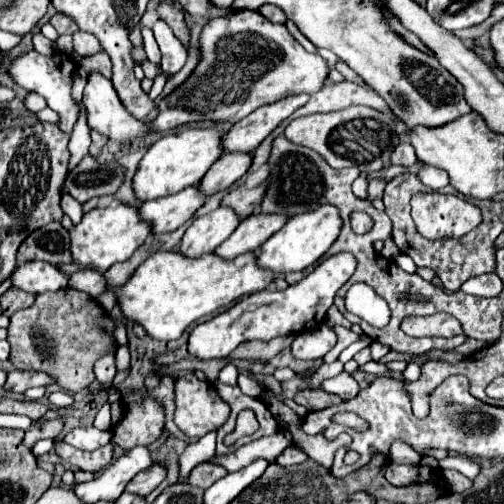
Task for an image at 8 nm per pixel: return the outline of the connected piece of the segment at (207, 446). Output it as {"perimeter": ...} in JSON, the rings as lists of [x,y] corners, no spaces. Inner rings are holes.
{"perimeter":[[[210,432],[198,442],[192,442],[184,448],[184,452],[180,454],[180,462],[178,462],[178,482],[180,484],[186,482],[188,472],[198,462],[208,462],[214,456],[214,446],[216,446],[216,432]]]}

